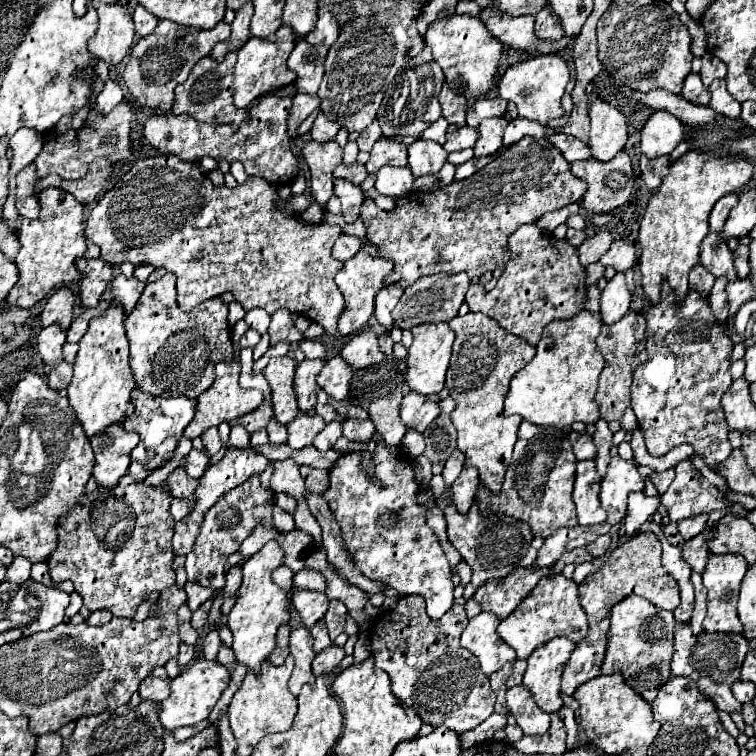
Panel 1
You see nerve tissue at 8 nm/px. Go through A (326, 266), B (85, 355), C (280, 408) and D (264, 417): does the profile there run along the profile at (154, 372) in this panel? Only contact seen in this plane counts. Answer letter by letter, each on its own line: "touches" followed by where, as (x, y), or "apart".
A: touches (177, 300)
B: touches (129, 352)
C: apart
D: apart

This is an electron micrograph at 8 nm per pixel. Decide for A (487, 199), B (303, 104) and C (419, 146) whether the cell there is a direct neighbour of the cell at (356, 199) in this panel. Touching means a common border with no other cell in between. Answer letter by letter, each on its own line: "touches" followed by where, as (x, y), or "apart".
A: touches (360, 207)
B: apart
C: apart

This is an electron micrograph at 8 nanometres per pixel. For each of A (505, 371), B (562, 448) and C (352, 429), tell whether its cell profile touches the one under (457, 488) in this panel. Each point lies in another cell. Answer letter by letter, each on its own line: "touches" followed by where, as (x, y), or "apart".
A: touches (476, 470)
B: touches (476, 491)
C: apart

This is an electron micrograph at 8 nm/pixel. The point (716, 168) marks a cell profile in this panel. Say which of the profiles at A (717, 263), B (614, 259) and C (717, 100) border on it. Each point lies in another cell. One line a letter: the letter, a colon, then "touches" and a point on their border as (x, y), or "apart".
A: touches (700, 247)
B: touches (636, 255)
C: apart

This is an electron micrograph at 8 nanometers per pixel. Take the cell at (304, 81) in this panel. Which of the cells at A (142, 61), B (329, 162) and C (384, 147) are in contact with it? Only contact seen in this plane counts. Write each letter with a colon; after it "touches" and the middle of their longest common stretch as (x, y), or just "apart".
A: apart
B: apart
C: apart

